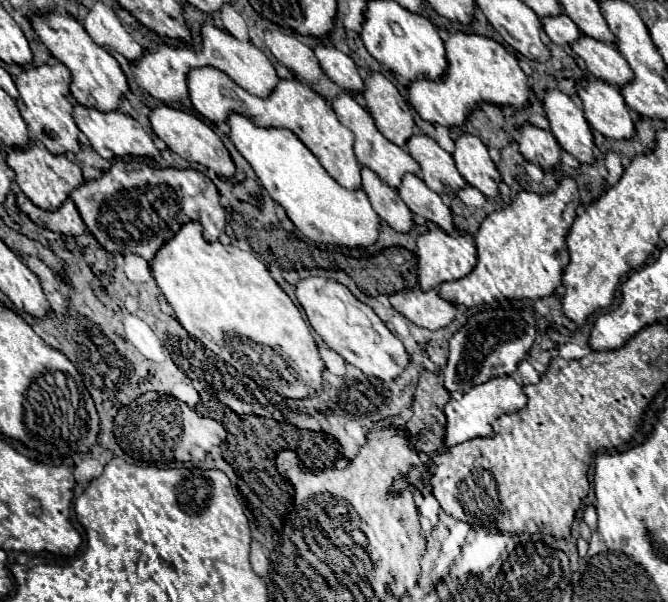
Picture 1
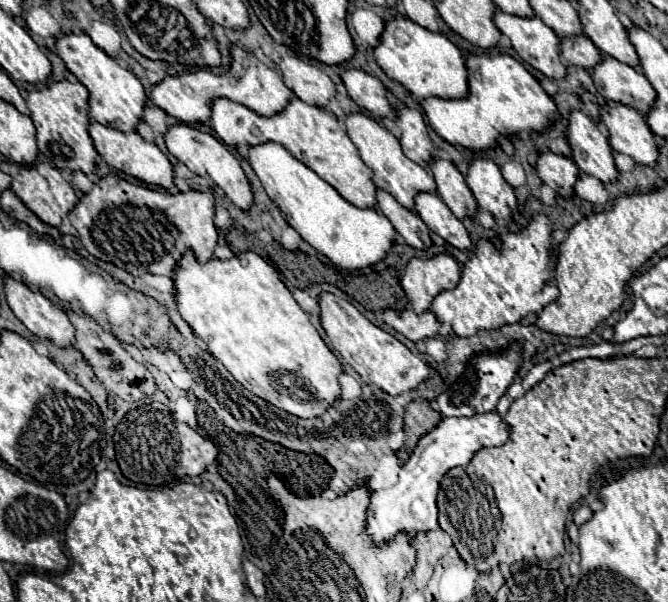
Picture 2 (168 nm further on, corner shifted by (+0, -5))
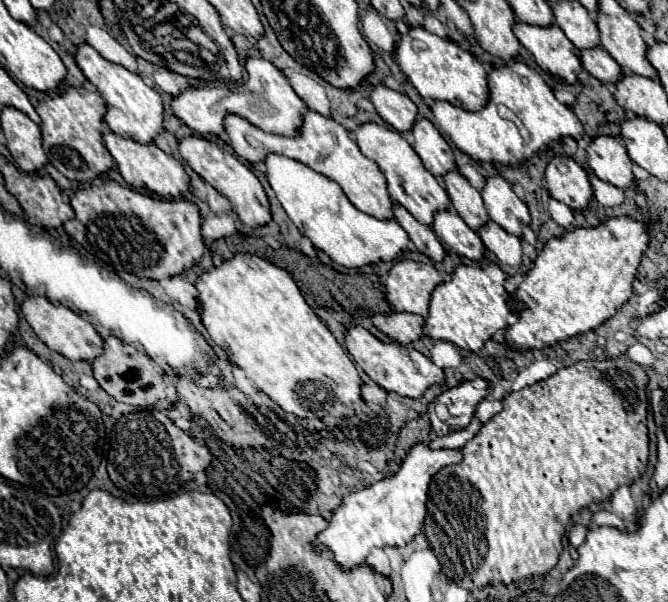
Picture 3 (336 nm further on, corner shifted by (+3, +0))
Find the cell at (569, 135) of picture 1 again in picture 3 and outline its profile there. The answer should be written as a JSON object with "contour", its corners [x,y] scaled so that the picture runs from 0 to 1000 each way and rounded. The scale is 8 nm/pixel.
{"contour":[[[894,224],[885,234],[885,244],[879,251],[879,274],[882,281],[903,301],[939,314],[948,304],[945,287],[945,264],[939,264],[939,251],[933,244],[933,234],[927,228],[912,224]]]}

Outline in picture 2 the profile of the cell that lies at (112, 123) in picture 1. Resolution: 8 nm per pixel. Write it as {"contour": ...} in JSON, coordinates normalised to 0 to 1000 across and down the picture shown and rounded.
{"contour":[[[138,203],[135,206],[135,226],[141,233],[141,243],[144,249],[150,252],[150,259],[156,262],[156,269],[162,276],[168,276],[171,282],[177,286],[186,286],[192,292],[201,292],[219,306],[228,306],[228,309],[240,309],[240,312],[249,312],[254,316],[260,309],[257,296],[260,296],[260,279],[254,272],[254,266],[237,249],[237,243],[219,236],[210,223],[204,219],[195,219],[195,223],[186,223],[180,216],[171,216],[171,213],[159,213],[147,203]]]}

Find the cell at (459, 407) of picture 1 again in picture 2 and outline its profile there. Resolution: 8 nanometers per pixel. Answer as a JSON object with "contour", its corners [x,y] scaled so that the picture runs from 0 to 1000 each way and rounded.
{"contour":[[[743,684],[710,688],[704,694],[662,694],[662,701],[647,718],[641,718],[626,731],[611,767],[599,777],[596,804],[557,817],[548,847],[545,884],[560,904],[560,910],[569,910],[572,904],[584,900],[596,884],[626,887],[653,880],[656,877],[653,821],[662,791],[674,777],[698,774],[719,744],[749,741],[757,731],[760,731],[760,708]]]}

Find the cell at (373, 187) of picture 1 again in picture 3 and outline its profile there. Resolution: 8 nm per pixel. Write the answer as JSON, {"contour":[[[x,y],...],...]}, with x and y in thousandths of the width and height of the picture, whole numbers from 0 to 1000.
{"contour":[[[588,337],[588,360],[591,367],[609,384],[612,397],[621,404],[621,410],[636,420],[639,427],[645,427],[648,434],[663,434],[666,414],[660,407],[660,400],[654,397],[654,390],[648,387],[648,380],[642,374],[627,370],[606,344],[600,344],[597,337]]]}

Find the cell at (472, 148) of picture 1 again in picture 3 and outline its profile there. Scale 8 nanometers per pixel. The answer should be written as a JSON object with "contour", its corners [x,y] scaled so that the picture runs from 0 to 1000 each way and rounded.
{"contour":[[[750,291],[729,294],[726,311],[720,314],[720,327],[726,334],[732,360],[759,387],[780,394],[780,380],[795,367],[792,347]]]}

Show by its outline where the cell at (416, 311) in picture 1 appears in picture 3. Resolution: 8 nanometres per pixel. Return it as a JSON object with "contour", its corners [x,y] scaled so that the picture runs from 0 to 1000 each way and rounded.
{"contour":[[[585,520],[585,523],[558,523],[558,540],[582,556],[585,563],[612,573],[633,556],[636,530],[618,520]]]}

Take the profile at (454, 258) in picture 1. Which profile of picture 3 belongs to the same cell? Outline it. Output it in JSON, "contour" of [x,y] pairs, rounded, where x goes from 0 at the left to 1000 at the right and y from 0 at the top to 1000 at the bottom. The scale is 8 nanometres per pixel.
{"contour":[[[615,430],[594,434],[573,467],[579,500],[591,517],[609,517],[630,527],[639,527],[645,483],[657,470],[663,470],[663,460],[645,437],[630,440]]]}

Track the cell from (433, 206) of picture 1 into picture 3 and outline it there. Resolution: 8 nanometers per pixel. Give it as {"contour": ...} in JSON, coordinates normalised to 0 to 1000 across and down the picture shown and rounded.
{"contour":[[[672,347],[654,350],[645,377],[654,387],[654,394],[663,404],[669,404],[684,424],[693,424],[708,434],[717,434],[723,427],[723,420],[726,420],[723,400],[717,397],[714,384],[702,380],[684,354],[678,354]]]}

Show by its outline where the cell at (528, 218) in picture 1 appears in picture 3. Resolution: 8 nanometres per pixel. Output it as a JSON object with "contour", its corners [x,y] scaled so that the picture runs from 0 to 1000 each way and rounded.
{"contour":[[[732,437],[729,444],[684,444],[678,460],[669,470],[654,473],[645,487],[642,527],[636,533],[639,553],[648,563],[675,566],[690,580],[717,583],[723,570],[741,556],[741,550],[765,543],[777,530],[777,520],[789,513],[783,500],[768,500],[756,470],[759,453],[744,437]]]}

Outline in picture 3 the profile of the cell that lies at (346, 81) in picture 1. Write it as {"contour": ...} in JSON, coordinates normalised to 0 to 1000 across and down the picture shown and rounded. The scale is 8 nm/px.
{"contour":[[[570,138],[555,141],[552,168],[558,171],[567,194],[579,208],[594,214],[597,221],[612,218],[615,204],[621,204],[621,198],[624,198],[624,178],[618,174],[618,168],[609,158],[588,151]]]}

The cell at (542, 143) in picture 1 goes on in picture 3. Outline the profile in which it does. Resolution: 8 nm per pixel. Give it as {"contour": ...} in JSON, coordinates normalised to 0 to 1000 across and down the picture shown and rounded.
{"contour":[[[834,257],[822,267],[816,301],[825,327],[849,337],[855,347],[876,347],[885,334],[885,307],[876,281],[849,257]]]}

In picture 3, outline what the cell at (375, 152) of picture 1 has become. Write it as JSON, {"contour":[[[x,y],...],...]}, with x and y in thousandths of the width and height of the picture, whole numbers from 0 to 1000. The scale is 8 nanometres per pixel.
{"contour":[[[543,204],[531,214],[531,234],[546,261],[561,267],[570,281],[570,287],[579,297],[579,317],[582,327],[594,337],[600,337],[627,370],[645,374],[648,354],[657,347],[675,347],[675,334],[669,327],[669,317],[660,311],[660,304],[633,277],[630,264],[621,257],[618,244],[600,228],[597,218],[570,211],[564,204]]]}

